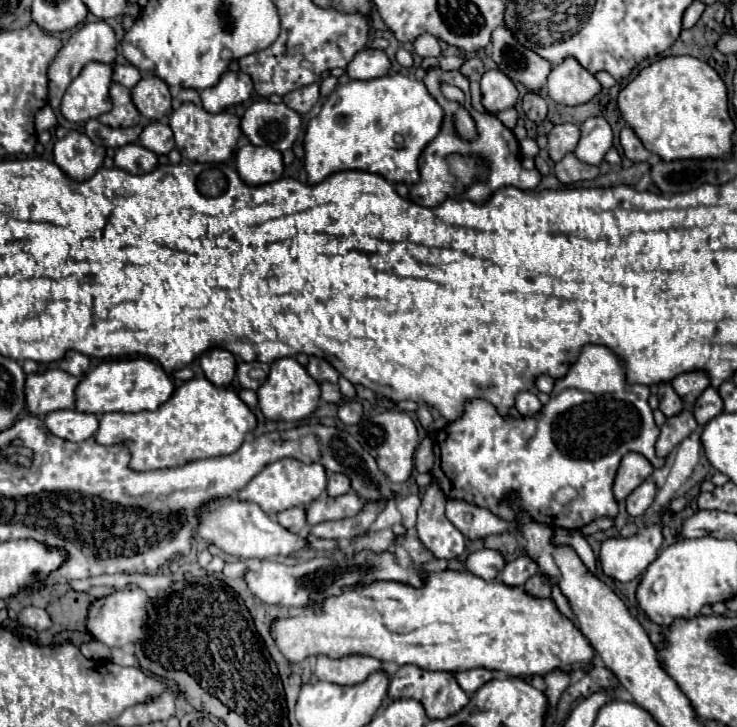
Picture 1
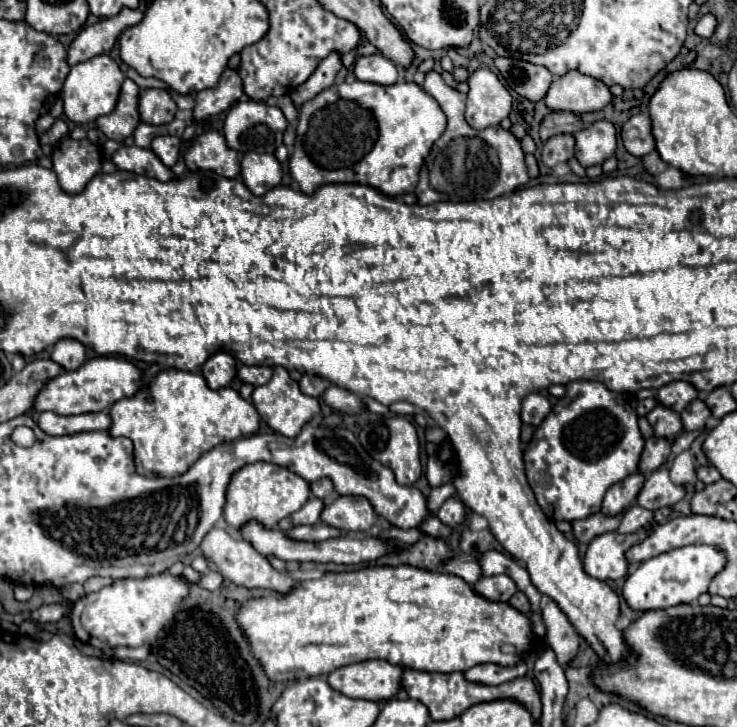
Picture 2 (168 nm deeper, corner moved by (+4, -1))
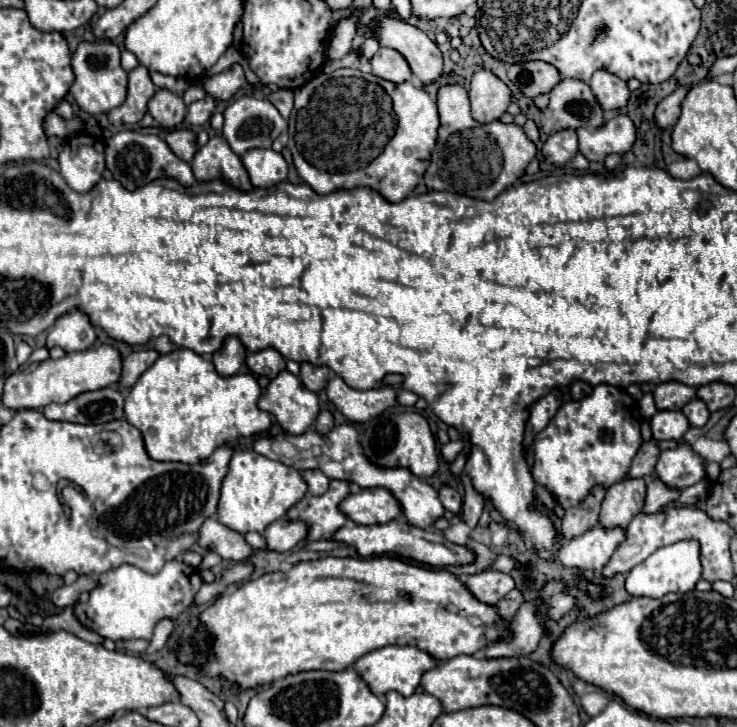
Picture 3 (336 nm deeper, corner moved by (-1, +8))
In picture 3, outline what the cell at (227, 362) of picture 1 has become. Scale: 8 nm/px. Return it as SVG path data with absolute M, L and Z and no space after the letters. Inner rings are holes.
M228 337L224 345L214 353L214 365L220 375L236 375L246 359L246 347L238 337Z

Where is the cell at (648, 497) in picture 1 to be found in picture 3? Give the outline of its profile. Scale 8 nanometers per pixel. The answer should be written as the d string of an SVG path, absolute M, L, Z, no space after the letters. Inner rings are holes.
M680 441L678 447L660 453L656 475L674 489L686 489L706 477L706 465L686 441Z

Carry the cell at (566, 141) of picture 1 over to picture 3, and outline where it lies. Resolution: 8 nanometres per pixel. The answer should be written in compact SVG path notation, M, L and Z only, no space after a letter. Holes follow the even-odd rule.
M564 129L546 139L542 145L542 155L546 163L564 165L578 153L578 137L574 129Z

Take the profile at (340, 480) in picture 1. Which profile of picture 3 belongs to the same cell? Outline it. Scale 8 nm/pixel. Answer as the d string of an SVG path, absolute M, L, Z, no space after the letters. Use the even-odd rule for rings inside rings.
M306 469L306 471L302 471L302 479L308 485L308 495L322 495L322 493L328 491L330 481L318 469Z

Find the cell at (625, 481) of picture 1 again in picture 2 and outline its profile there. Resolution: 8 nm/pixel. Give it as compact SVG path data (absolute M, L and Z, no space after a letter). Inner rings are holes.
M635 472L635 474L629 474L627 478L623 478L621 482L615 482L605 498L603 498L603 512L605 514L619 514L619 512L625 512L633 500L637 498L641 486L645 482L645 476L641 472Z

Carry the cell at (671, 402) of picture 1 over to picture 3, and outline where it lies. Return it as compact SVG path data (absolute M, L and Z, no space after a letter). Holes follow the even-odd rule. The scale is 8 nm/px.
M658 411L652 417L650 427L652 427L652 437L656 441L664 441L664 439L680 441L688 431L690 423L682 411Z

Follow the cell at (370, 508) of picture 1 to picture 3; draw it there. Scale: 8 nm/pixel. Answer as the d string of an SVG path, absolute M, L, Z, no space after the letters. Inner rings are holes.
M286 517L270 523L262 533L270 551L290 551L306 539L308 527L302 521L290 521Z

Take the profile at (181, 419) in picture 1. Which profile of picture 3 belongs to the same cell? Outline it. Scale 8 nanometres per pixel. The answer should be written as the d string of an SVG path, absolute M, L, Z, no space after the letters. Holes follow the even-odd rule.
M178 349L170 355L158 357L158 361L140 375L136 385L130 389L130 395L126 397L124 413L126 419L140 429L144 437L146 451L156 461L180 461L180 463L200 463L208 459L214 449L236 443L240 437L252 437L268 431L272 417L258 409L258 399L262 395L262 389L254 375L230 375L222 377L216 373L212 361L204 359L198 353L192 353L190 349Z

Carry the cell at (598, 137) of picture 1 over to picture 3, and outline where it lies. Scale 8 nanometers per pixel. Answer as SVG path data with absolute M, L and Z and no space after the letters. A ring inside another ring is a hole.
M628 115L606 121L600 129L580 129L580 153L588 161L604 161L610 153L626 153L636 141L636 127Z

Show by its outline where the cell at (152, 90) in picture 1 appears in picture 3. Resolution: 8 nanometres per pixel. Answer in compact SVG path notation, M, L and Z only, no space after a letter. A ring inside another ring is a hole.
M160 89L154 99L148 105L148 113L154 117L154 121L166 129L172 129L184 121L186 115L186 105L180 95Z

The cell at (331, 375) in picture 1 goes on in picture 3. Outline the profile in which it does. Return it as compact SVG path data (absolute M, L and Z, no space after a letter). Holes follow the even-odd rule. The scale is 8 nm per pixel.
M302 363L300 365L300 379L302 383L306 385L306 389L318 393L326 387L326 383L330 381L332 373L328 367L316 367L316 365L310 365L310 363Z

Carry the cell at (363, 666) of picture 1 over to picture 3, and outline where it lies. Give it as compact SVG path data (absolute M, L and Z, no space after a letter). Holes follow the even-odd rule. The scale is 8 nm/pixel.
M390 645L390 647L376 649L376 651L360 657L360 661L356 661L354 667L376 695L384 695L388 691L398 691L400 695L410 697L416 693L422 675L426 671L438 667L438 661L434 657L430 657L428 653L416 649L416 647L394 647L394 645Z

